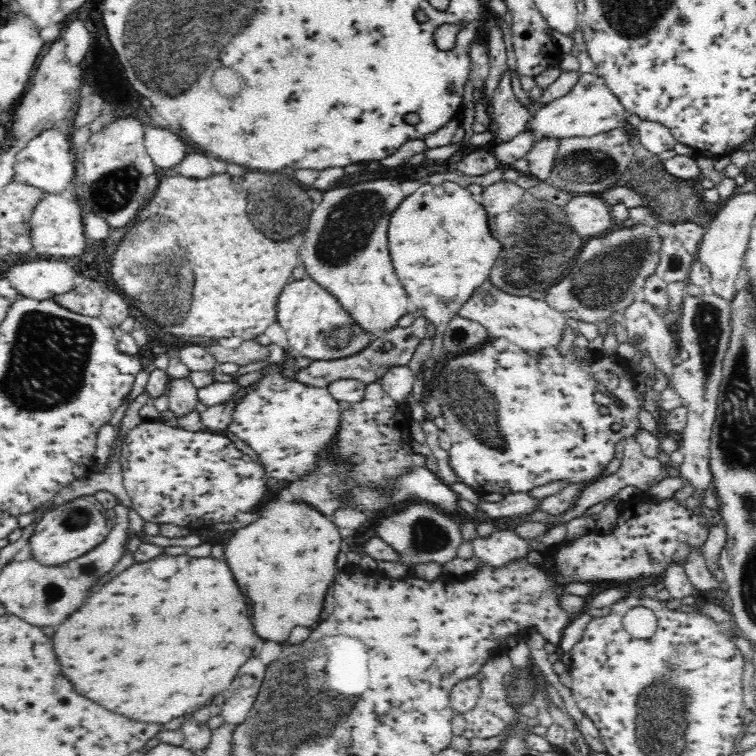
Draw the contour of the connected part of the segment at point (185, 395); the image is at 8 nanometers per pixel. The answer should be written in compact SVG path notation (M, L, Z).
M188 376L180 380L171 379L166 395L169 400L169 409L177 419L184 418L197 410L198 389L191 383Z

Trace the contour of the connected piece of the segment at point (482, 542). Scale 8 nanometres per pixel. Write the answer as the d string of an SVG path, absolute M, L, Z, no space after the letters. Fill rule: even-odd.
M497 528L488 536L478 535L471 543L475 557L482 564L500 566L508 561L527 557L530 552L527 541L515 530Z

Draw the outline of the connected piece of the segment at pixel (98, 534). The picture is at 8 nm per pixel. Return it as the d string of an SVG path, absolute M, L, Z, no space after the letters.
M83 496L58 506L36 524L35 533L29 543L33 558L44 565L61 565L83 556L99 544L113 530L115 520L110 520L107 510L95 496Z

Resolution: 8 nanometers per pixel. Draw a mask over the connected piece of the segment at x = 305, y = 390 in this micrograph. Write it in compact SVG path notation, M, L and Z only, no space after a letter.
M278 344L270 346L267 365L260 369L261 377L246 391L235 404L231 422L226 428L241 438L258 454L259 461L270 478L276 478L284 485L294 482L315 467L319 452L335 437L339 427L340 413L344 405L332 397L327 387L317 387L288 378L282 373L282 364L286 361L286 350Z

